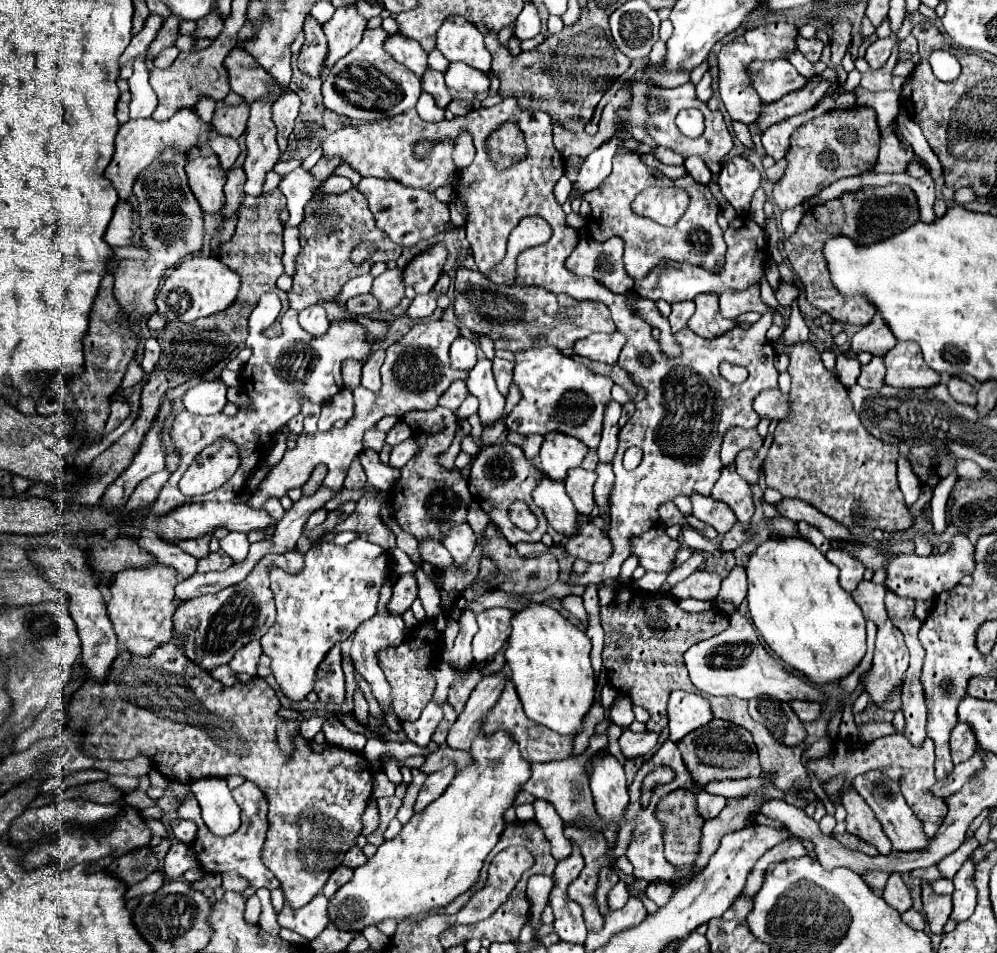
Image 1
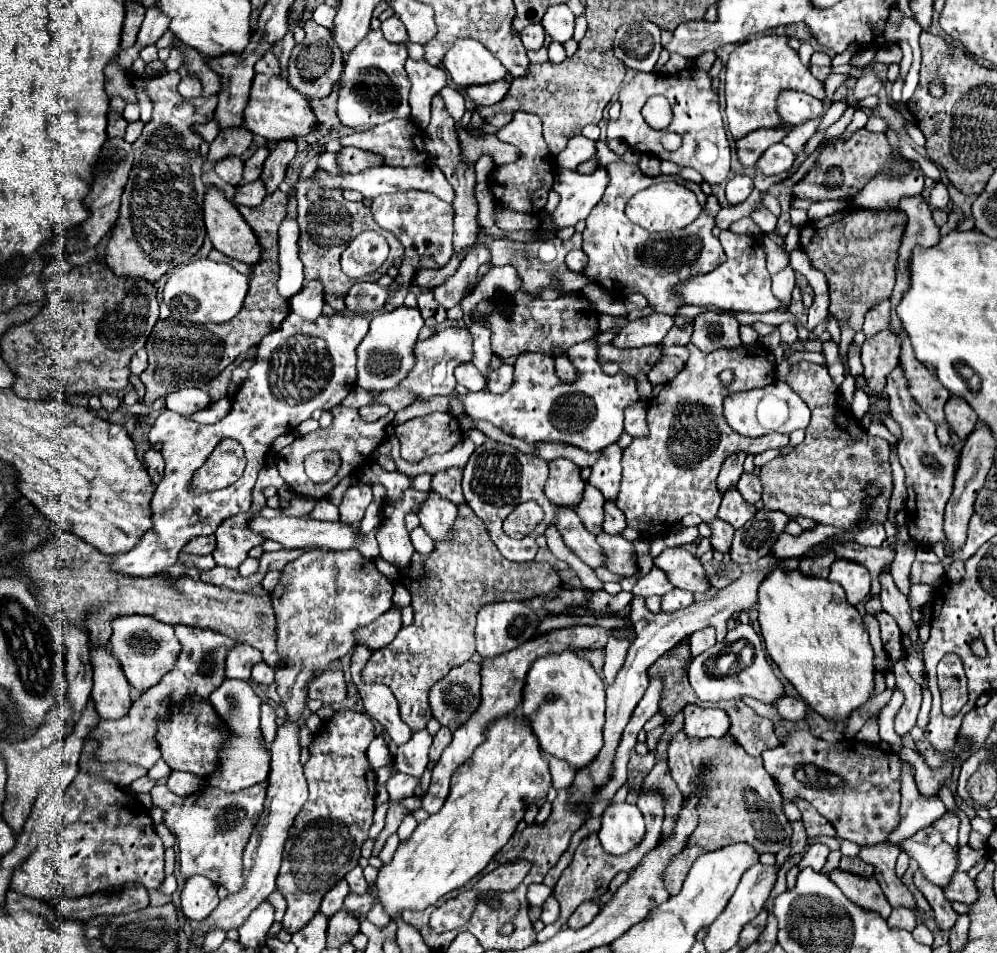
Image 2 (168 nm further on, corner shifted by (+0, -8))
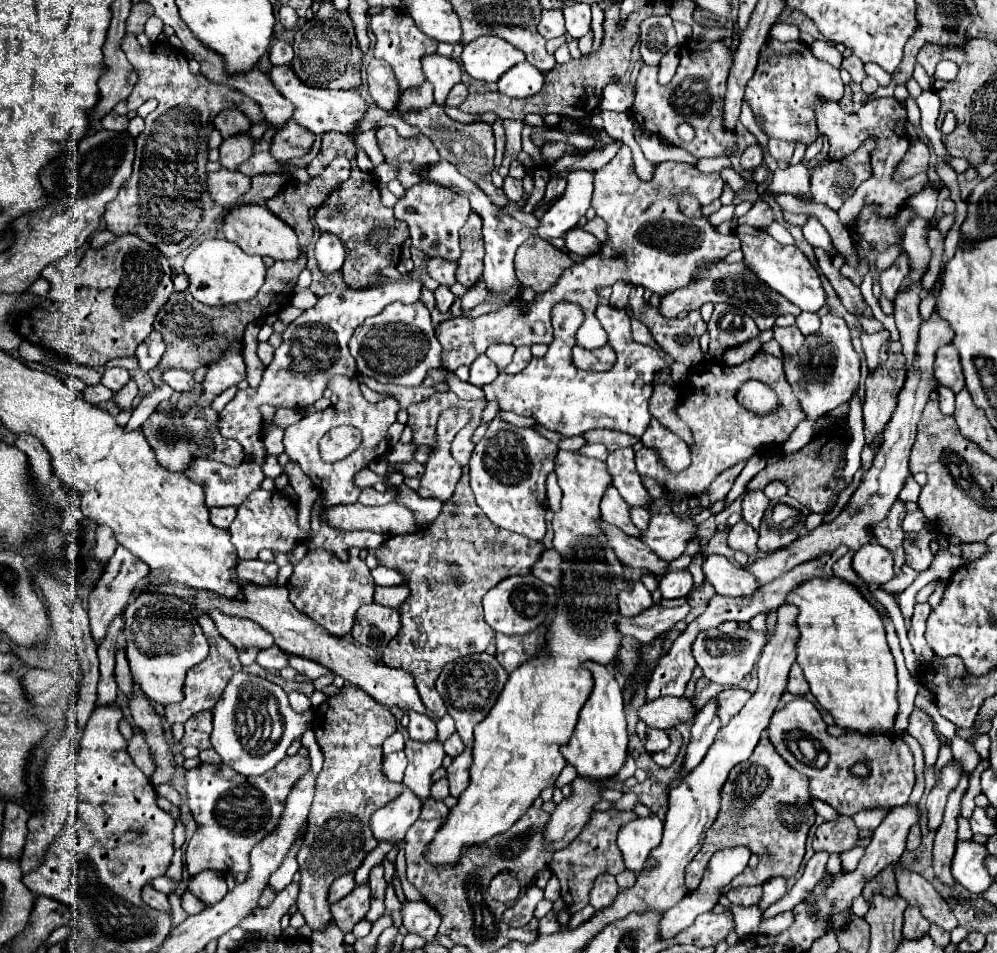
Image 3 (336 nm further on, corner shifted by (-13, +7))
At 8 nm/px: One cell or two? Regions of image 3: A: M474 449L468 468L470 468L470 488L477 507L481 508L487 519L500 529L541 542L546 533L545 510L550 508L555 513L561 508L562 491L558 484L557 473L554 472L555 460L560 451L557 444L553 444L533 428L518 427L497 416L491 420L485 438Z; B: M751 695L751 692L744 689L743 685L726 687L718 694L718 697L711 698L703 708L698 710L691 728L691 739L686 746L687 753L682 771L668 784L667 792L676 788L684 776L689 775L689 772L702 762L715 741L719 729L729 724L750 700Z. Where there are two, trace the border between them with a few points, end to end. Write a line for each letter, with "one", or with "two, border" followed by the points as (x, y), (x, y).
A: two, border (553, 471), (545, 478), (546, 505), (548, 507)
B: two, border (718, 697), (716, 715), (722, 725)

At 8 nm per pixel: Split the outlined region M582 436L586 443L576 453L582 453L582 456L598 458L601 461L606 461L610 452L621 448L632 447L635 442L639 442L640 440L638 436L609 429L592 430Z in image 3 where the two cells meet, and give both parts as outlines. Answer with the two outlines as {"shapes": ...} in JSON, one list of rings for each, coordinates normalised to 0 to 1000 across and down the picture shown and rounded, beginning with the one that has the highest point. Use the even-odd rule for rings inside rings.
{"shapes":[[[[600,450],[588,453],[584,456],[588,465],[602,465],[609,469],[610,474],[616,474],[623,470],[634,469],[641,464],[640,458],[635,458],[620,451]]],[[[587,465],[587,467],[584,468],[584,470],[581,470],[578,475],[584,475],[584,478],[600,481],[600,483],[603,484],[608,484],[612,476],[609,469],[602,465]]]]}

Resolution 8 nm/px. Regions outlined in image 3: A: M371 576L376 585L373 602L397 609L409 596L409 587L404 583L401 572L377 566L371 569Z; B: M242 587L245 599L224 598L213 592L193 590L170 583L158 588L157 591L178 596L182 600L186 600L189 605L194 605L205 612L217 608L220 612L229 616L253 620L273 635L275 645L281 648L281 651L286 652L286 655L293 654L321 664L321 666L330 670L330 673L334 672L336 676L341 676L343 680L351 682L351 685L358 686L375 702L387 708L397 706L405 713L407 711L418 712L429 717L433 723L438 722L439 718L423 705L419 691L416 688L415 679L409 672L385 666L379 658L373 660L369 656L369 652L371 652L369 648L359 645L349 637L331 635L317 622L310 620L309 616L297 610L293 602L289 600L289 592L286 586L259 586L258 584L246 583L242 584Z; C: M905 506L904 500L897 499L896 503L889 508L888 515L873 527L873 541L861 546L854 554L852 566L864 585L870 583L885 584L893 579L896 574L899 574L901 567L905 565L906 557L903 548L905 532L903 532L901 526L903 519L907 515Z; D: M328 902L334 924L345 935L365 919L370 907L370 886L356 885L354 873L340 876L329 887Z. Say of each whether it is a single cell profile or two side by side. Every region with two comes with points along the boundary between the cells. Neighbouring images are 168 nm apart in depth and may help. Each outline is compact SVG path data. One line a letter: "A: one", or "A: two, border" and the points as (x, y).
A: two, border (404, 584), (390, 585), (376, 585)
B: one
C: two, border (873, 540), (876, 540), (893, 557), (893, 568), (896, 573)
D: two, border (356, 885), (350, 892), (330, 905)

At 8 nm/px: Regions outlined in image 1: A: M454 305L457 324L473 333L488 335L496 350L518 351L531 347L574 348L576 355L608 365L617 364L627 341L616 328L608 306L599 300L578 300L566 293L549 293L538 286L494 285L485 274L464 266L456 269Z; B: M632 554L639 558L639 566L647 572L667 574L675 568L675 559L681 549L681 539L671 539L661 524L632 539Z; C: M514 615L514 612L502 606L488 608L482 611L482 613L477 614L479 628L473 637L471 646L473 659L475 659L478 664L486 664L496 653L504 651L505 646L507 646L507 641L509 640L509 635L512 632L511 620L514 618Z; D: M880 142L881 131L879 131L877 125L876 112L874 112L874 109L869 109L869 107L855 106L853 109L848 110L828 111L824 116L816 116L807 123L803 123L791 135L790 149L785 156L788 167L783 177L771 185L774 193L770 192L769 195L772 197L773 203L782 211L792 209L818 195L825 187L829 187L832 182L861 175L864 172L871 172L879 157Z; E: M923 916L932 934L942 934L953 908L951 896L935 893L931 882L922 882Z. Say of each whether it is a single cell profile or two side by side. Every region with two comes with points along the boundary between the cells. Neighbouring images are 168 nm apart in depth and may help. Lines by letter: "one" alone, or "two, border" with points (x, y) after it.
A: two, border (617, 330), (611, 333), (593, 332), (581, 338), (573, 347)
B: one
C: one
D: one
E: one

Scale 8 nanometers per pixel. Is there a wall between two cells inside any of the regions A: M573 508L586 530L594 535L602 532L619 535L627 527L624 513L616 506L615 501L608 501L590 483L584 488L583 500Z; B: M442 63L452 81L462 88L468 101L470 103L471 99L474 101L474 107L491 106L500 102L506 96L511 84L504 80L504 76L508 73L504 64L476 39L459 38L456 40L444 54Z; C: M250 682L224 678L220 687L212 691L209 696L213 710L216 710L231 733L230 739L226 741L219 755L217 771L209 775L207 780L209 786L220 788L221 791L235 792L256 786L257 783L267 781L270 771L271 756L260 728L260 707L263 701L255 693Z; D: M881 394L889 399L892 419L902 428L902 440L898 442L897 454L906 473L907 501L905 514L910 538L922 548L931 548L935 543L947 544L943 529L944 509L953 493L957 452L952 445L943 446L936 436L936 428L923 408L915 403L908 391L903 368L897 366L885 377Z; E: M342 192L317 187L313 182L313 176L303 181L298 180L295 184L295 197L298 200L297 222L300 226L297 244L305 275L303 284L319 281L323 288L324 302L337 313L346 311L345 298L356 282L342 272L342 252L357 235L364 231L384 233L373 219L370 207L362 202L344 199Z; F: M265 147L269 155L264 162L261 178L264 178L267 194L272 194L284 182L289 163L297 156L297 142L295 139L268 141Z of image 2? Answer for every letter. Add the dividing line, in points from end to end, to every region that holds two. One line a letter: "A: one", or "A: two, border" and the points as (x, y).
A: two, border (607, 500), (602, 508), (603, 519), (601, 528), (603, 531)
B: two, border (503, 80), (496, 80), (485, 84), (475, 83), (462, 88)
C: one
D: one
E: one
F: one

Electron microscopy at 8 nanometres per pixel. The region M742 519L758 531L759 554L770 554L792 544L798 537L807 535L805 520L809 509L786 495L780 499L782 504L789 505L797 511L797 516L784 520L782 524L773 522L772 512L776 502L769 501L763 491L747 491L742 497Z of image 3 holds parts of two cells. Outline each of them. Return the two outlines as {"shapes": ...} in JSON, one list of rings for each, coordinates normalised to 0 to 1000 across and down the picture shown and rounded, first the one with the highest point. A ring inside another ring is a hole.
{"shapes":[[[[749,515],[744,522],[744,545],[752,550],[756,556],[762,556],[763,545],[772,526],[765,515]]],[[[788,519],[782,524],[784,529],[791,530],[799,536],[799,541],[786,546],[784,550],[775,548],[774,537],[778,527],[772,526],[768,537],[763,545],[762,556],[760,556],[760,579],[761,581],[772,581],[782,575],[794,571],[800,563],[809,561],[807,546],[812,539],[811,534],[804,532],[803,528]]]]}

